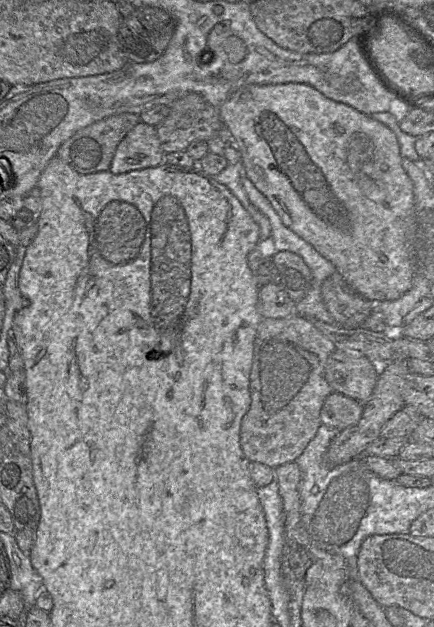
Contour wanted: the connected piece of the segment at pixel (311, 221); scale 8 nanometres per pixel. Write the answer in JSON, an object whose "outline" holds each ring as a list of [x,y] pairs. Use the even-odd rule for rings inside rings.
{"outline":[[[304,83],[246,85],[227,99],[218,109],[218,113],[225,127],[235,138],[236,149],[241,155],[243,175],[268,199],[282,223],[330,261],[355,292],[367,300],[383,302],[397,300],[411,288],[416,274],[414,234],[417,212],[414,185],[402,166],[403,158],[398,140],[390,128],[349,105],[327,98],[313,86]]]}

